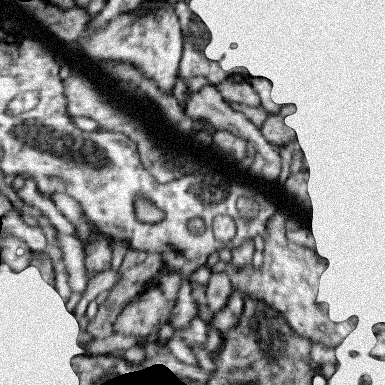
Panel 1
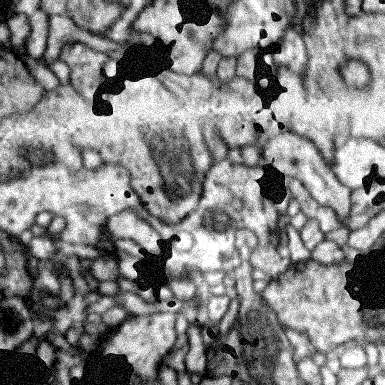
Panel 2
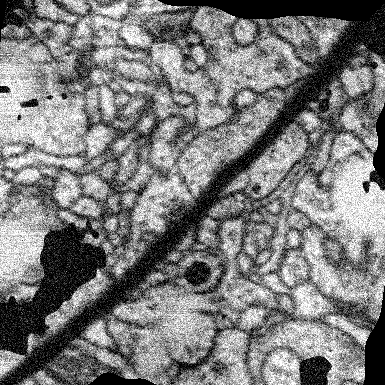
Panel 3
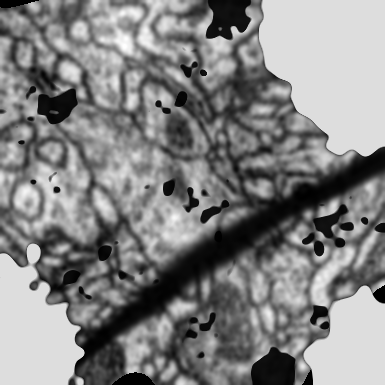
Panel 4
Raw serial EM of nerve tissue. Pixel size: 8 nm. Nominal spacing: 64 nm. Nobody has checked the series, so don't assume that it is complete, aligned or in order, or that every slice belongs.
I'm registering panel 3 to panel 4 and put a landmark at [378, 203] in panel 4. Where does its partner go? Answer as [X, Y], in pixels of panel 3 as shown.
[131, 365]

